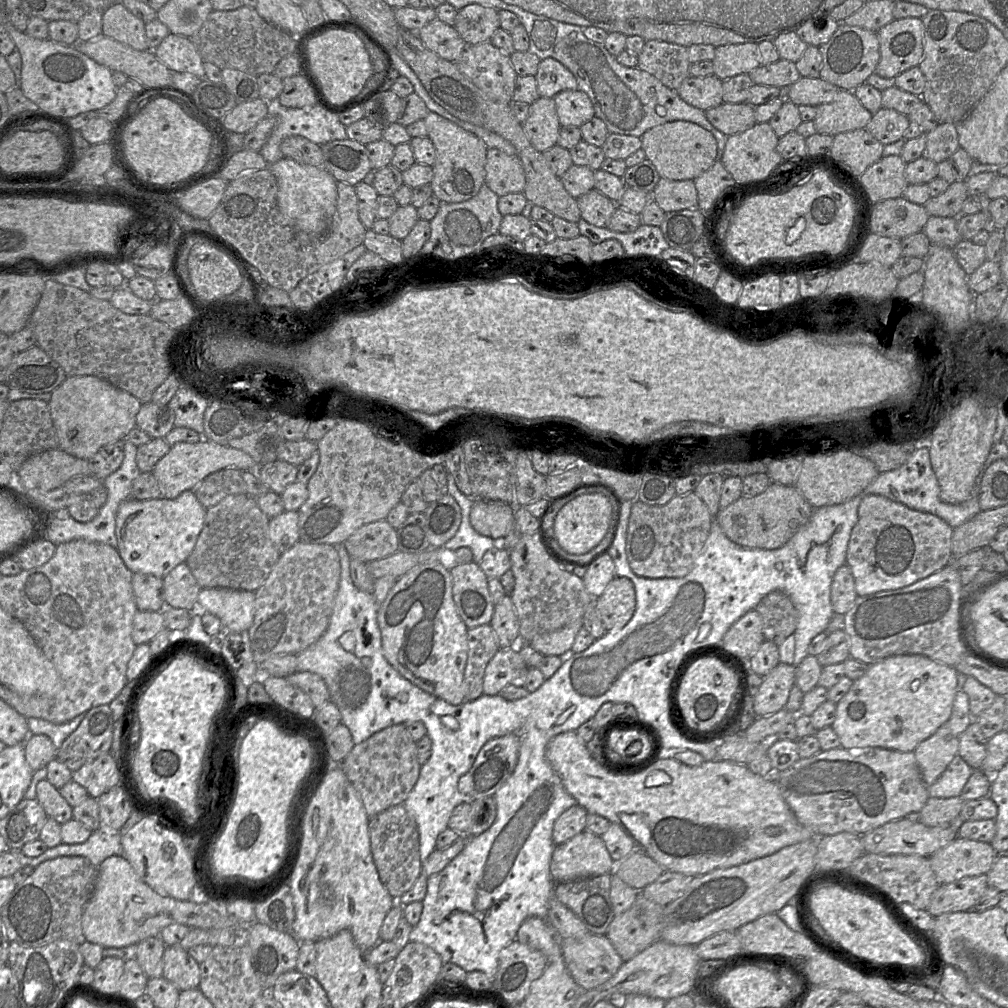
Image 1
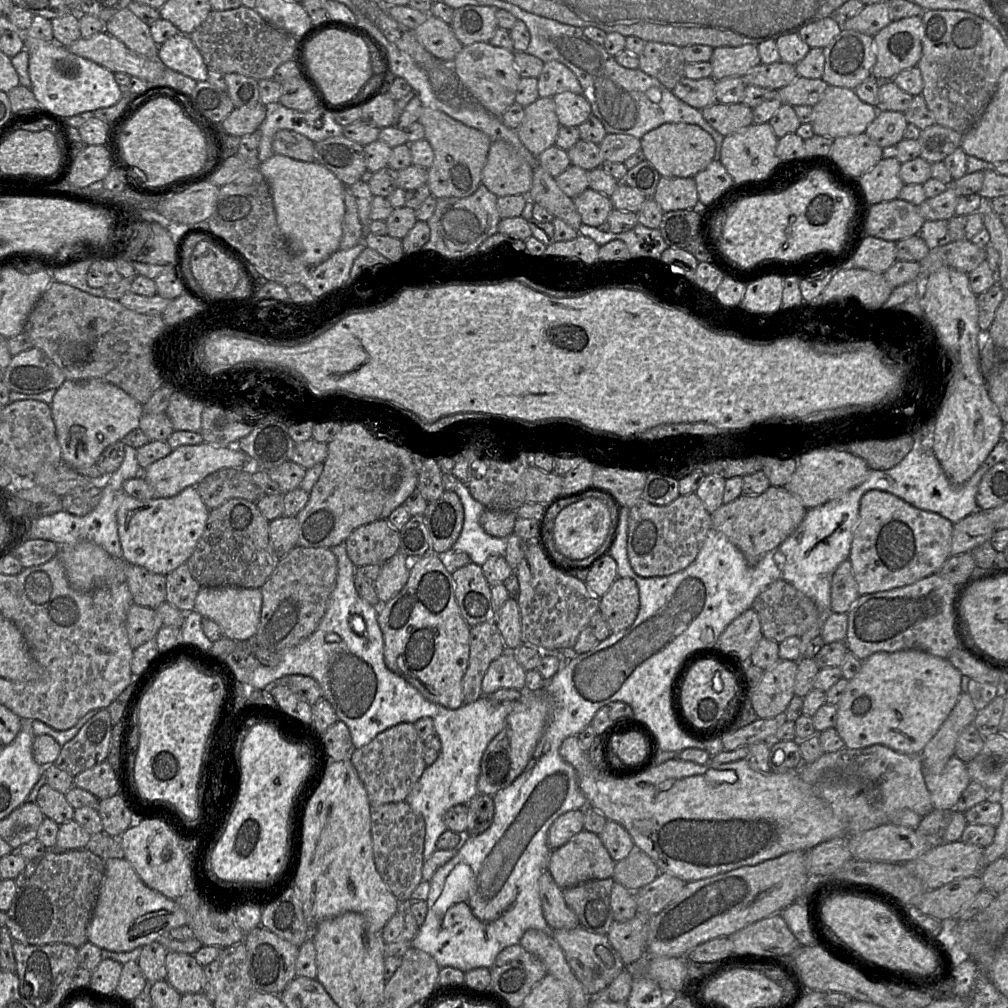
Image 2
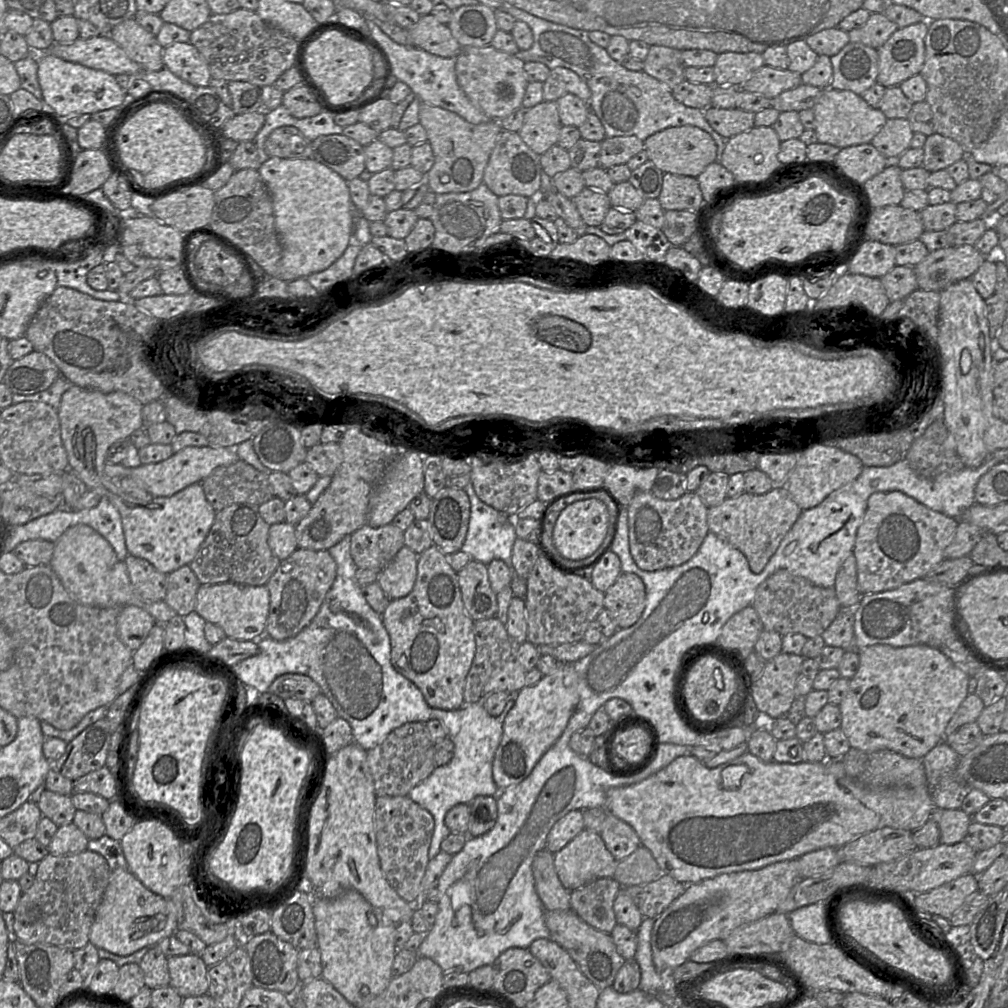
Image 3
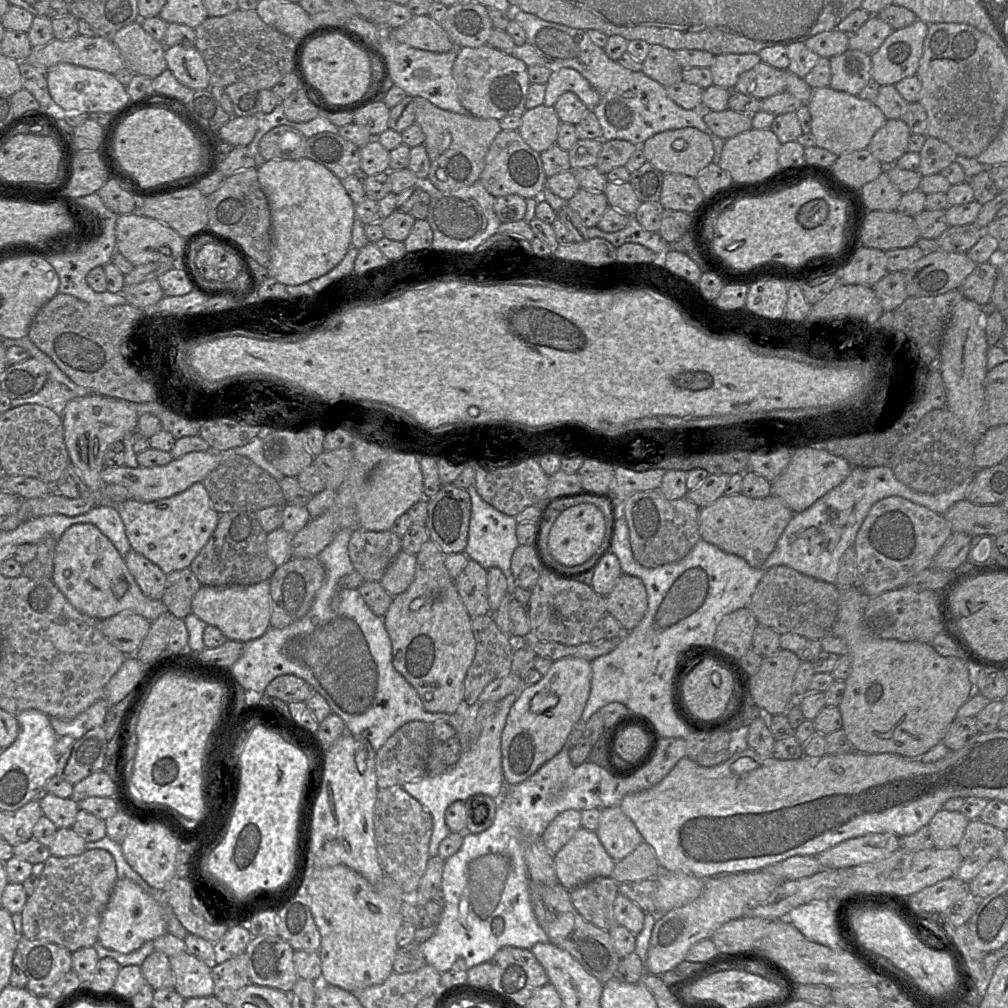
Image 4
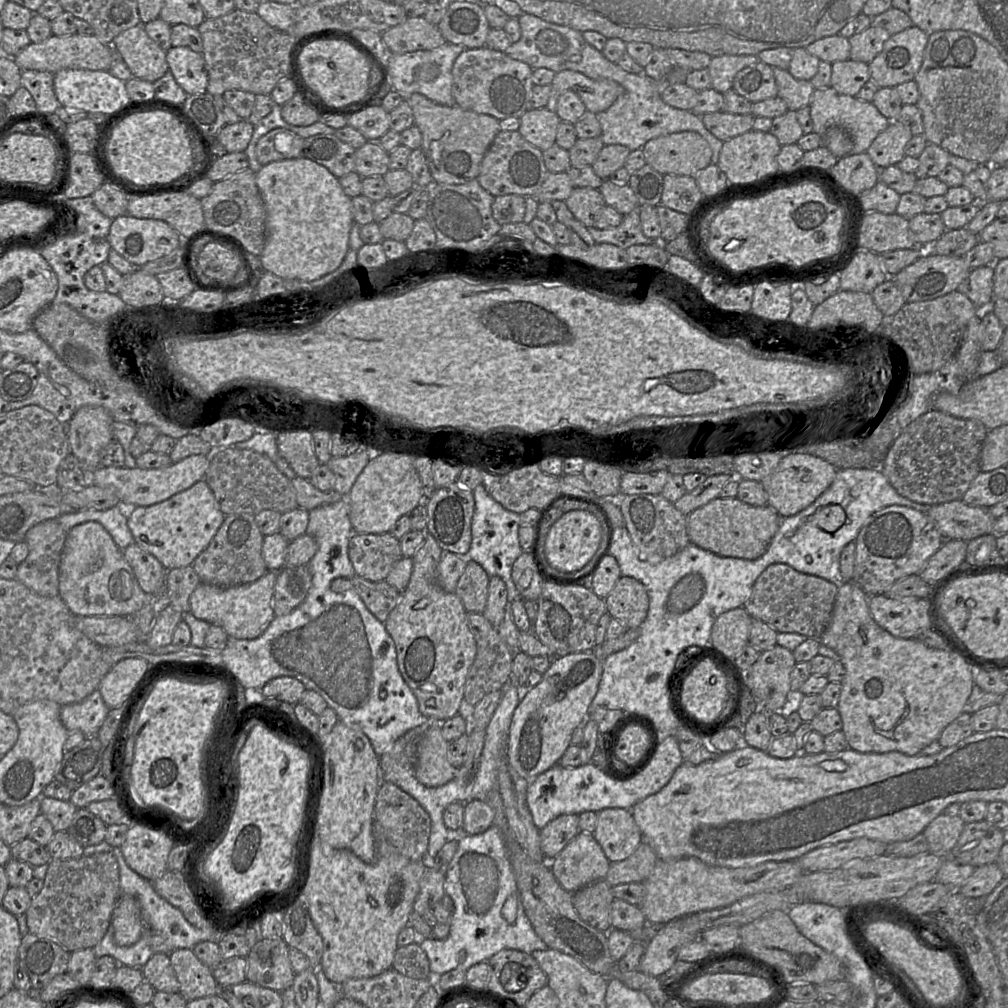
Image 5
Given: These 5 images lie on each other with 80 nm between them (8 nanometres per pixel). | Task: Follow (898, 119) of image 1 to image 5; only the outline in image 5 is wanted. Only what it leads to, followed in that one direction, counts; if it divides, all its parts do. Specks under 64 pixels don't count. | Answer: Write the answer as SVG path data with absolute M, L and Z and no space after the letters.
M891 121L870 144L867 154L879 169L895 165L905 156L905 148L912 133L903 124Z

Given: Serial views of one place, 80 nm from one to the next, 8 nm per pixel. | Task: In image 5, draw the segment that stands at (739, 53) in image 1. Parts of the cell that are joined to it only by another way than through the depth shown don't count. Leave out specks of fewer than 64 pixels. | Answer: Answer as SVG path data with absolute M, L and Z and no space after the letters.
M723 55L712 57L708 65L711 88L720 93L732 89L735 75L743 68L757 63L756 55Z

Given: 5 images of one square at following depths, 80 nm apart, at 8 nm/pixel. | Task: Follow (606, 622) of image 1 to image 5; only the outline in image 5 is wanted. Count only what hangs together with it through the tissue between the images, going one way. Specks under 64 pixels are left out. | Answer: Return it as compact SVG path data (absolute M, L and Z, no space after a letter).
M627 576L619 578L605 602L607 613L627 629L639 628L649 610L649 597L644 585Z

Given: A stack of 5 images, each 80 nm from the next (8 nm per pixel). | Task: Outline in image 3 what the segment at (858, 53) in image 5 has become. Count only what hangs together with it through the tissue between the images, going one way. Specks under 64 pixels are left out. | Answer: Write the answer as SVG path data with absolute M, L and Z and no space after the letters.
M871 13L859 28L848 32L849 42L862 43L873 49L881 47L898 29L883 13Z

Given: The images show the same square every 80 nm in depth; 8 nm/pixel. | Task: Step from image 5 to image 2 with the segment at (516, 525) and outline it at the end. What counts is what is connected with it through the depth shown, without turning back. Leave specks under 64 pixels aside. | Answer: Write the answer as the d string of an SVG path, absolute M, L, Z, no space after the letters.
M457 481L454 492L459 496L464 510L464 522L459 538L452 551L465 552L471 562L482 566L490 556L504 556L507 538L496 538L487 534L479 520L486 508L470 494L466 484Z

